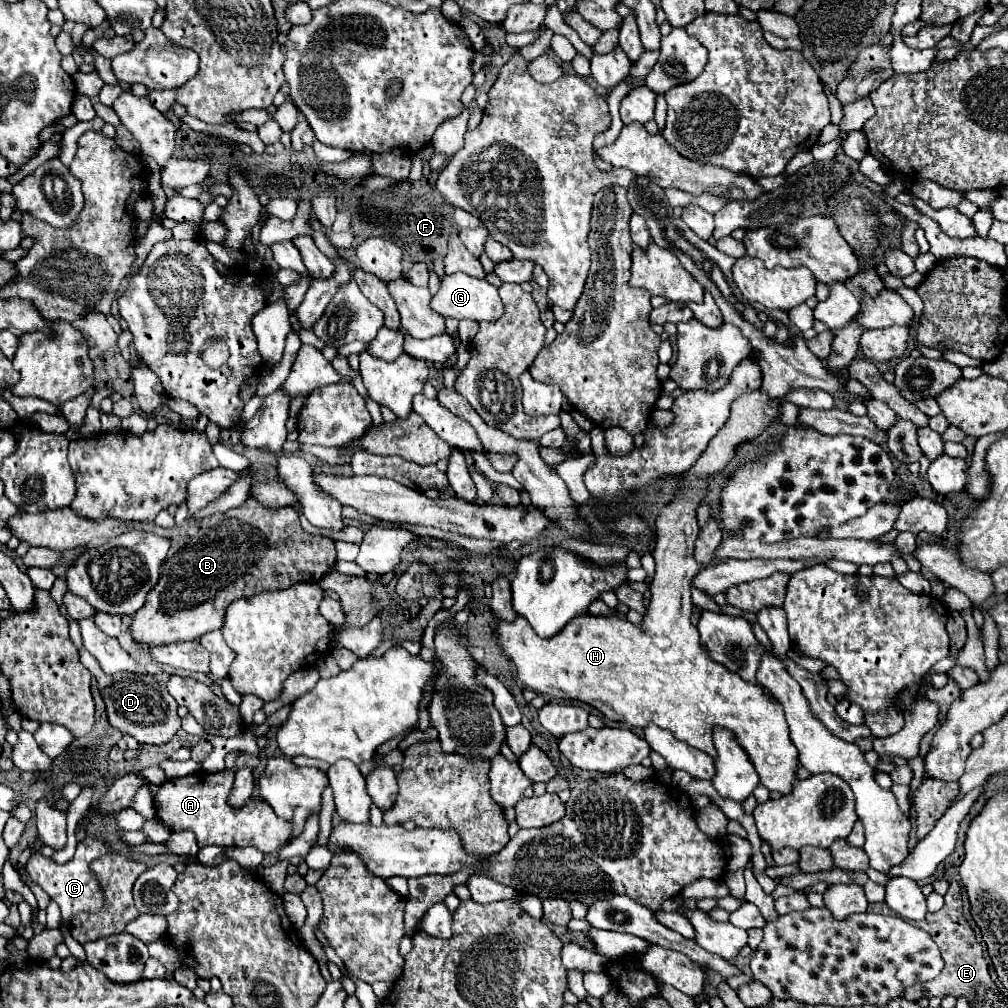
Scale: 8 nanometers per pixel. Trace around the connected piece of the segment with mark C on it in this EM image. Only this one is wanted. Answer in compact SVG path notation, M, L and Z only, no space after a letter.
M86 838L86 840L78 842L74 858L70 862L66 862L64 866L56 864L52 858L46 858L38 852L34 852L30 856L30 860L26 864L26 872L60 906L66 926L72 924L72 918L76 914L80 914L80 912L98 912L104 906L104 888L100 886L100 882L96 882L96 874L92 874L90 862L94 862L96 858L100 858L108 852L112 852L112 848L108 846L108 842L104 838Z

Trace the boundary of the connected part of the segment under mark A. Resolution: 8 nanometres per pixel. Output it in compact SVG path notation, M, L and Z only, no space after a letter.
M234 770L222 772L194 772L184 778L174 778L162 784L160 792L154 798L158 818L170 830L192 830L196 832L198 846L216 844L222 848L230 846L254 846L260 852L278 852L292 840L292 826L276 816L276 812L264 802L264 798L248 798L248 802L240 808L232 808L228 804L228 796L234 788Z

